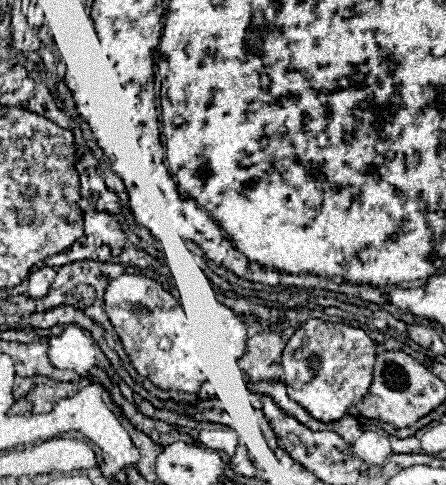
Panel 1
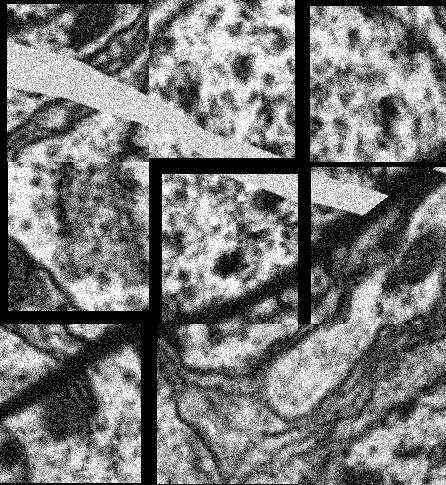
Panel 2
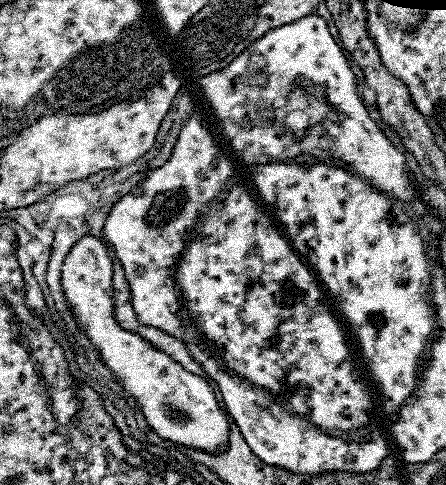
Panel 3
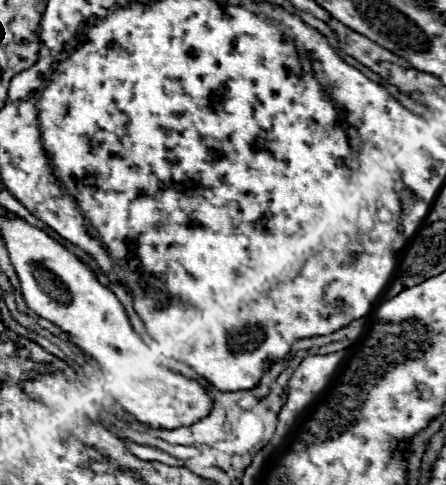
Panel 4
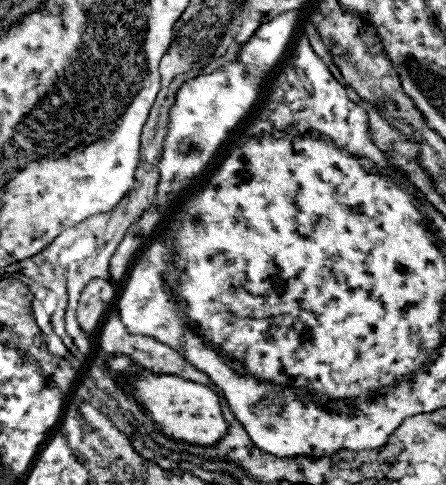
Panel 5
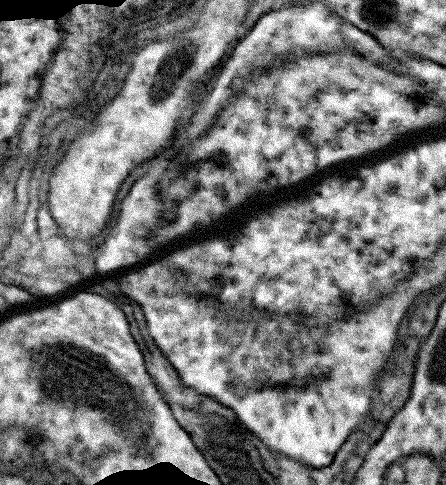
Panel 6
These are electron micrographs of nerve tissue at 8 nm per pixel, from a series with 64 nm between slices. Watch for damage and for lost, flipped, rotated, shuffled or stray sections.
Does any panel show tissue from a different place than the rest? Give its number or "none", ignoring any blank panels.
1

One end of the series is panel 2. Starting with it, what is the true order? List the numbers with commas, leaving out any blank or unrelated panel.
2, 6, 4, 3, 5

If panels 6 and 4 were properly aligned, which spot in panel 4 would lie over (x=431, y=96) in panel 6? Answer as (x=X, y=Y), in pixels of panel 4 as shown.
(x=75, y=26)

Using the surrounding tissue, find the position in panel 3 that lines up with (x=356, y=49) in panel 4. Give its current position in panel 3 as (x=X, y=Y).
(x=426, y=159)

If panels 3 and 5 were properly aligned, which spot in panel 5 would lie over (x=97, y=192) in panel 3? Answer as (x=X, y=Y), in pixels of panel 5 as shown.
(x=95, y=234)

